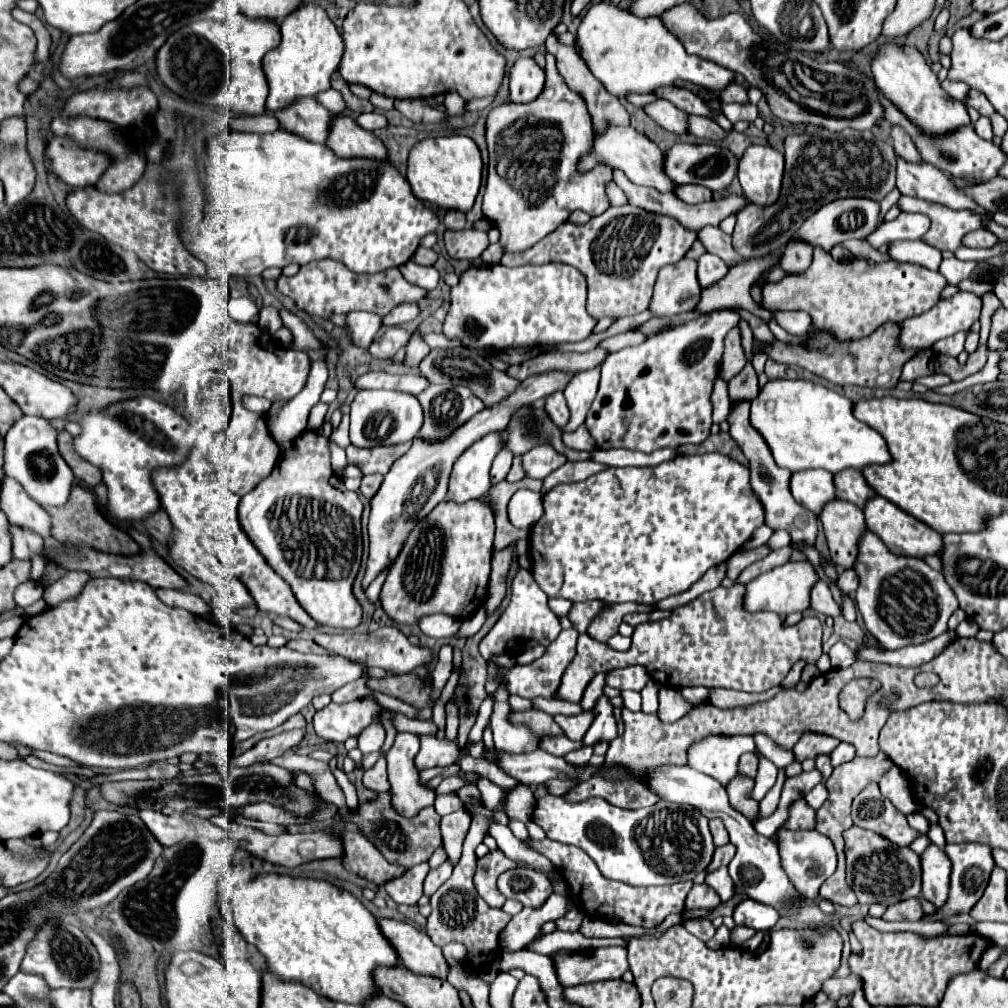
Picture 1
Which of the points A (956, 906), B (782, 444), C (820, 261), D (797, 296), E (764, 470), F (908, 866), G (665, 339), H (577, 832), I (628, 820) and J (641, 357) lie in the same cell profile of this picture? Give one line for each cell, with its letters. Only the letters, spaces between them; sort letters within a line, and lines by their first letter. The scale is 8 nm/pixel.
A
B
C D
E
F
G J
H I

